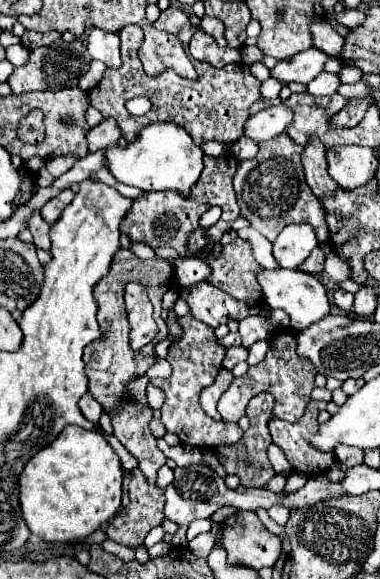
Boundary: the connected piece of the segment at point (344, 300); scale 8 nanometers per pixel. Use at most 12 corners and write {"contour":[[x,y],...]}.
{"contour":[[335,292],[335,304],[341,310],[351,310],[353,294]]}

